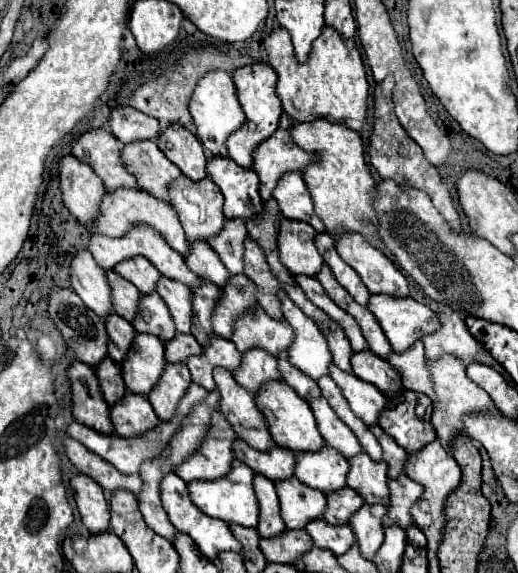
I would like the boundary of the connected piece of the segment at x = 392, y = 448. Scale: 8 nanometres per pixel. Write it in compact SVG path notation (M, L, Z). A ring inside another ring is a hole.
M377 425L377 427L369 427L369 429L375 433L375 437L377 437L381 449L383 449L383 459L385 459L387 465L389 465L387 475L389 475L391 479L399 477L399 475L403 473L403 467L405 467L407 451L405 451L403 447L399 447L391 435L387 435L385 431L381 431L379 425Z

